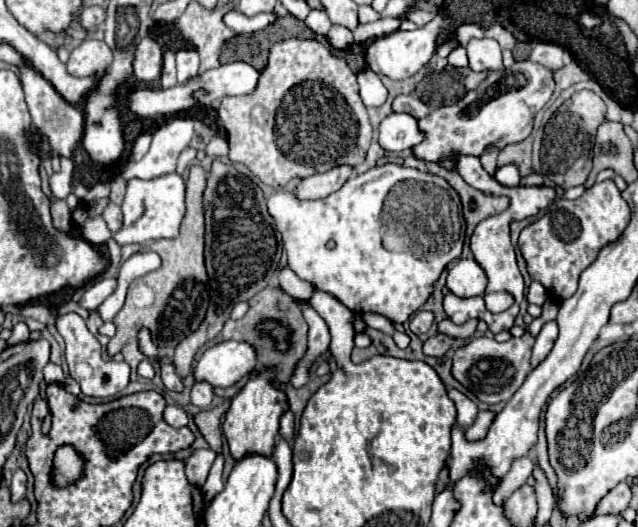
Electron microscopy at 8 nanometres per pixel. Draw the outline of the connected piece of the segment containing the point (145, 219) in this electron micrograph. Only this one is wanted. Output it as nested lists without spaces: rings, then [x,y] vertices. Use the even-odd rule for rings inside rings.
[[[177,172],[153,180],[133,178],[127,182],[127,194],[123,200],[123,224],[113,234],[113,240],[119,246],[125,246],[133,242],[145,244],[157,238],[177,238],[183,216],[185,216],[185,182]]]

